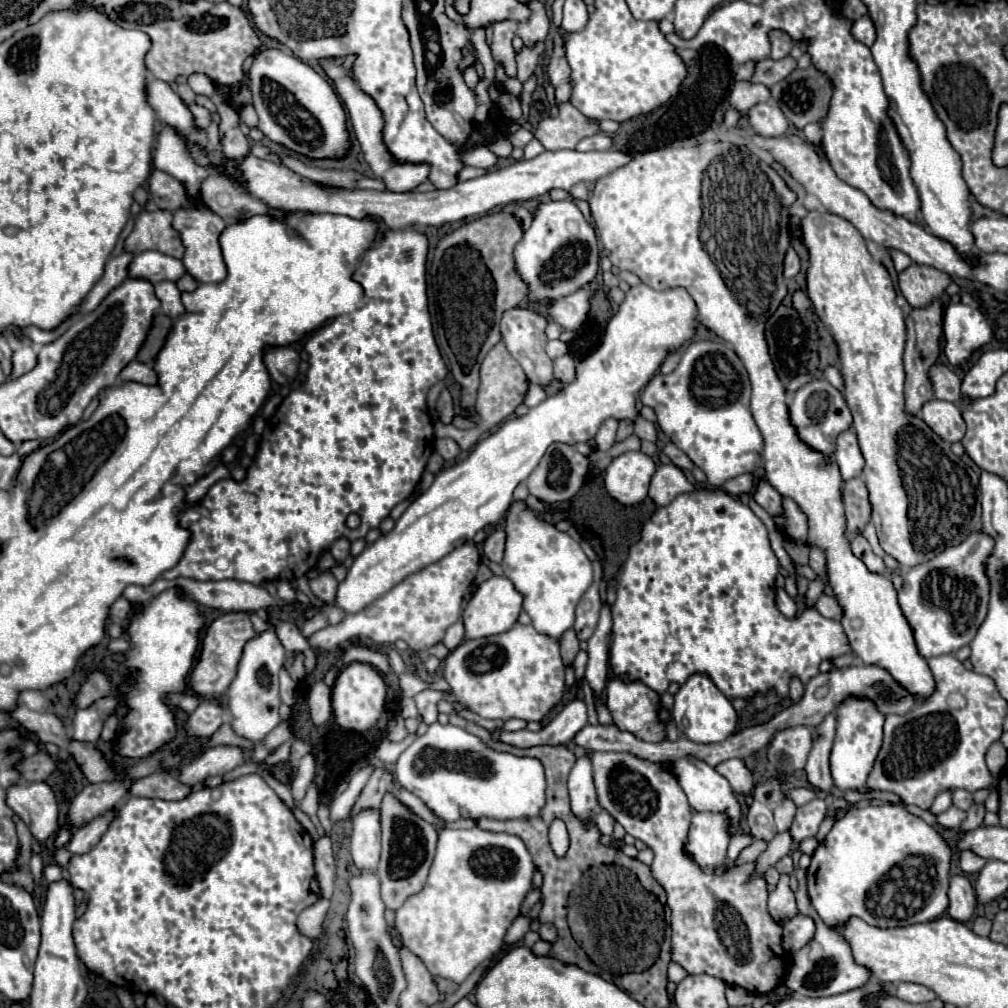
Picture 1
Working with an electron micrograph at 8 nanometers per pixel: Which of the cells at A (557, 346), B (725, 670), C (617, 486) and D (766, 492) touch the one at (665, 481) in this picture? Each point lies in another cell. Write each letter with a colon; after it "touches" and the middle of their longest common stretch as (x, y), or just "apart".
A: apart
B: touches (676, 496)
C: touches (650, 481)
D: apart

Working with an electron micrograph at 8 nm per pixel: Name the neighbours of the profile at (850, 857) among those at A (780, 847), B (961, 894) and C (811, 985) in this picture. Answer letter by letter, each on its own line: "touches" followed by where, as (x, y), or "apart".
A: apart
B: touches (946, 895)
C: touches (829, 926)

